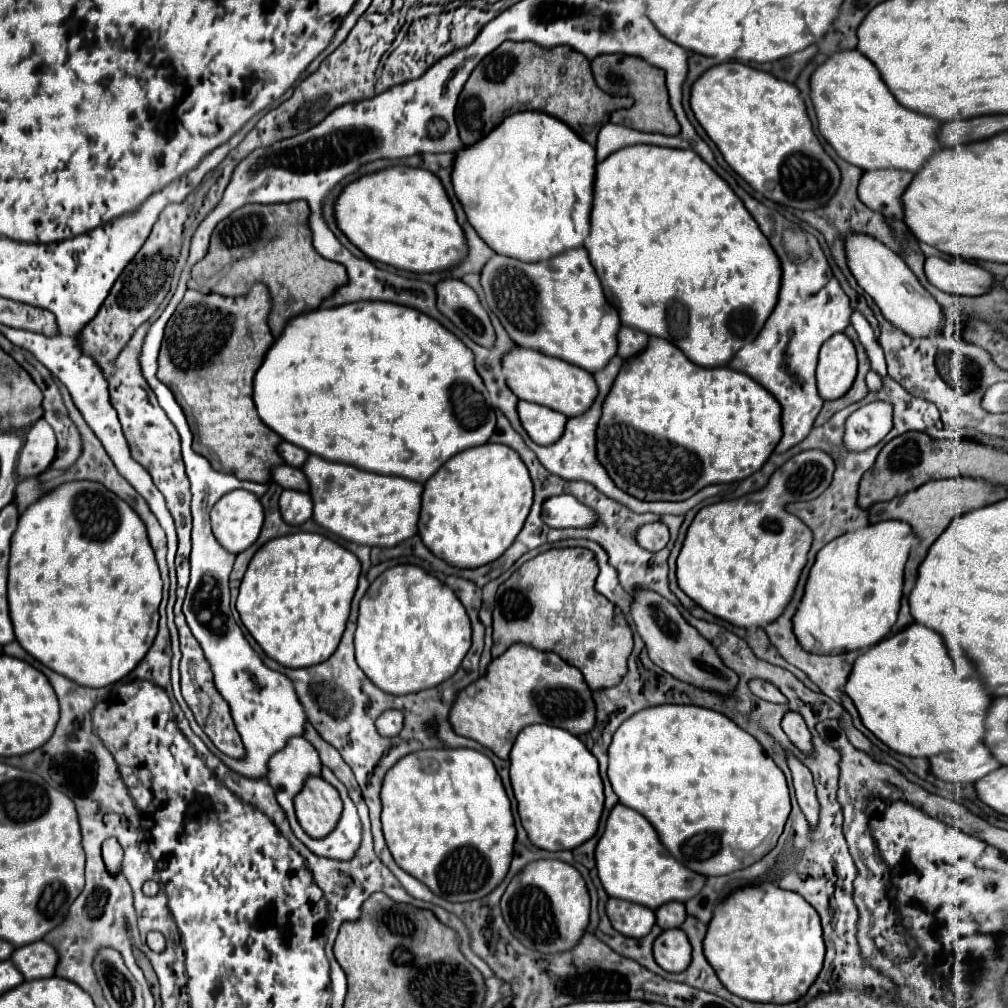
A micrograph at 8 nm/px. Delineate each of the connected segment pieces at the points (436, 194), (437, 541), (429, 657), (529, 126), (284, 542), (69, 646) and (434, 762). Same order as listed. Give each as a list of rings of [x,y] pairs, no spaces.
[[[392,166],[348,184],[336,202],[340,230],[370,260],[398,270],[446,272],[468,256],[468,242],[440,178],[424,168]]]
[[[486,442],[450,458],[426,484],[418,534],[424,546],[456,568],[494,562],[514,542],[532,506],[532,480],[522,458],[504,444]]]
[[[418,566],[388,568],[370,584],[360,602],[354,636],[356,662],[374,686],[394,696],[420,692],[452,678],[470,644],[472,630],[464,606],[446,584]]]
[[[518,112],[508,116],[502,124],[498,124],[498,128],[494,128],[484,140],[480,140],[478,144],[470,146],[470,148],[462,148],[456,156],[454,162],[454,174],[452,174],[452,184],[456,190],[456,196],[460,198],[466,216],[470,220],[470,224],[476,228],[476,232],[480,234],[480,238],[496,252],[496,254],[504,254],[522,262],[540,262],[540,260],[548,260],[554,258],[562,252],[574,250],[584,246],[584,240],[588,238],[588,230],[590,230],[590,212],[592,212],[592,198],[594,198],[594,176],[596,176],[596,148],[590,146],[588,142],[584,142],[576,132],[572,132],[564,122],[556,120],[554,116],[548,116],[544,112]]]
[[[296,532],[266,542],[242,578],[236,610],[260,648],[282,666],[314,666],[332,656],[358,588],[360,560],[338,542],[312,532]]]
[[[66,482],[40,496],[18,520],[10,546],[7,599],[20,646],[70,680],[102,688],[118,682],[150,650],[158,632],[162,580],[144,522],[100,482]]]
[[[470,748],[420,750],[404,756],[388,770],[382,786],[382,830],[388,848],[402,870],[424,882],[436,896],[448,902],[484,898],[508,874],[516,828],[504,784],[488,756]]]

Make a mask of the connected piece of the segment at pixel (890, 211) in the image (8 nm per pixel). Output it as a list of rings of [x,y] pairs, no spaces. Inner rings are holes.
[[[870,170],[864,172],[858,186],[860,200],[890,220],[904,220],[902,194],[914,174],[904,170]]]

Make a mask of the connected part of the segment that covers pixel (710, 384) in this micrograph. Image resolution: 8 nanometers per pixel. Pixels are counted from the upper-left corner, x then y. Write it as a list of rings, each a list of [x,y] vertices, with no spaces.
[[[652,336],[644,352],[640,352],[638,356],[628,358],[624,362],[624,366],[622,366],[622,370],[620,370],[620,374],[618,374],[618,378],[616,378],[616,382],[614,382],[610,394],[608,394],[608,398],[604,400],[602,418],[600,418],[600,424],[598,424],[598,444],[596,444],[598,460],[608,470],[608,474],[616,482],[616,486],[622,488],[624,492],[636,496],[638,500],[670,500],[670,502],[680,502],[680,500],[686,500],[686,498],[694,496],[704,486],[740,482],[740,480],[752,476],[756,470],[760,470],[760,466],[764,466],[764,462],[770,458],[770,454],[774,452],[774,448],[778,446],[778,442],[782,438],[780,414],[782,414],[782,406],[776,402],[776,398],[772,398],[748,374],[742,374],[742,372],[732,370],[728,366],[722,366],[722,368],[702,368],[702,366],[696,366],[694,362],[690,362],[684,356],[682,350],[678,350],[670,342],[664,342],[664,338]]]

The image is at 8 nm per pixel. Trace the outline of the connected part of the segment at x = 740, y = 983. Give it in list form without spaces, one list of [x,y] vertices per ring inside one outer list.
[[[762,884],[762,886],[754,886],[754,888],[744,888],[734,892],[724,906],[720,906],[708,926],[706,938],[704,938],[704,954],[710,962],[710,966],[716,970],[720,982],[736,996],[750,1000],[750,1002],[772,1002],[772,1004],[790,1004],[796,1002],[800,996],[804,996],[808,992],[808,988],[816,982],[816,974],[820,974],[820,966],[824,964],[824,940],[822,940],[822,926],[820,926],[820,916],[816,914],[816,910],[812,906],[808,906],[808,902],[804,898],[800,898],[798,894],[792,892],[784,892],[782,888],[774,886],[774,884]]]

